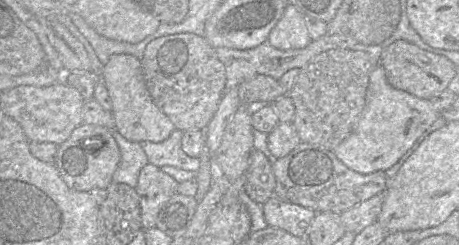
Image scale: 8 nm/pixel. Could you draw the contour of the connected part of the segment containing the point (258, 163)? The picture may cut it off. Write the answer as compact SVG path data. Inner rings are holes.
M254 149L245 173L244 191L254 202L264 204L274 196L276 179L272 169L273 159Z

